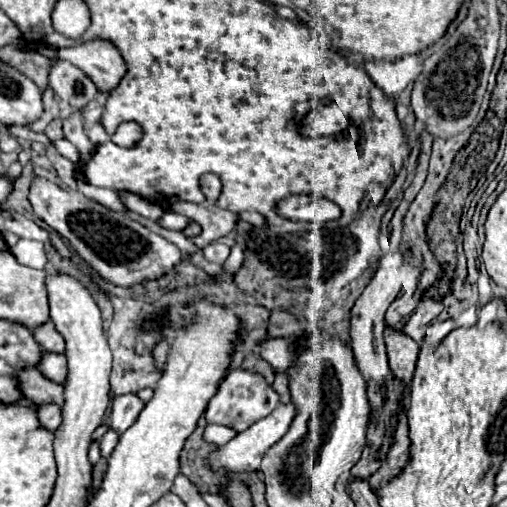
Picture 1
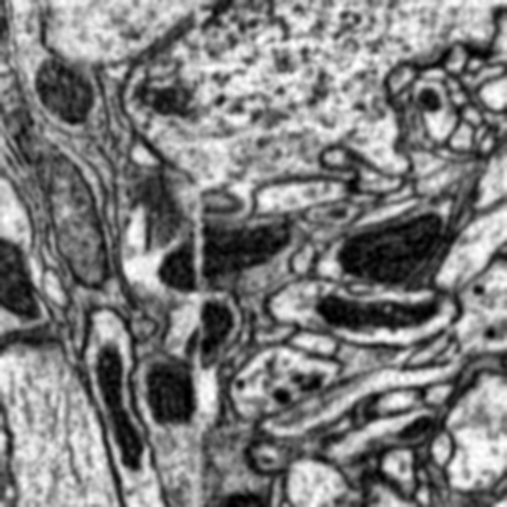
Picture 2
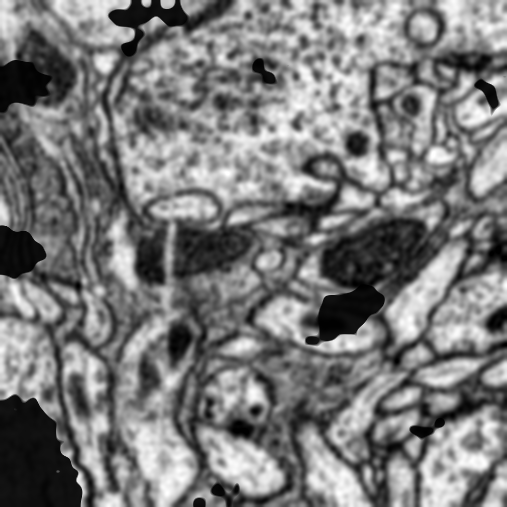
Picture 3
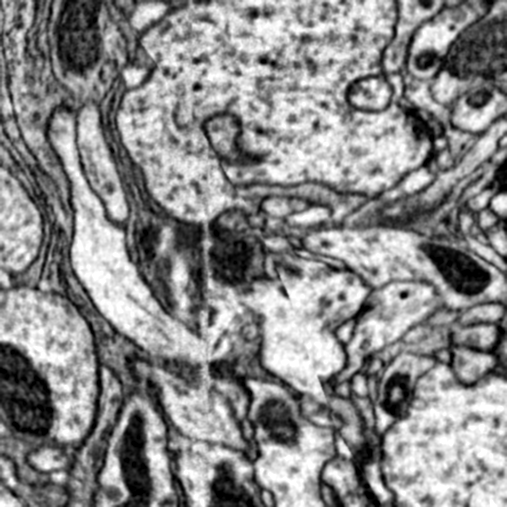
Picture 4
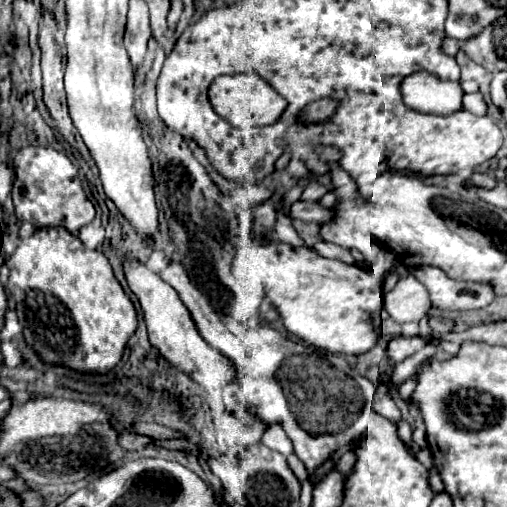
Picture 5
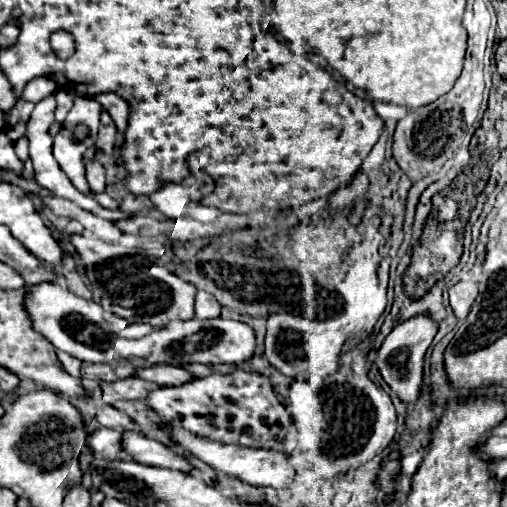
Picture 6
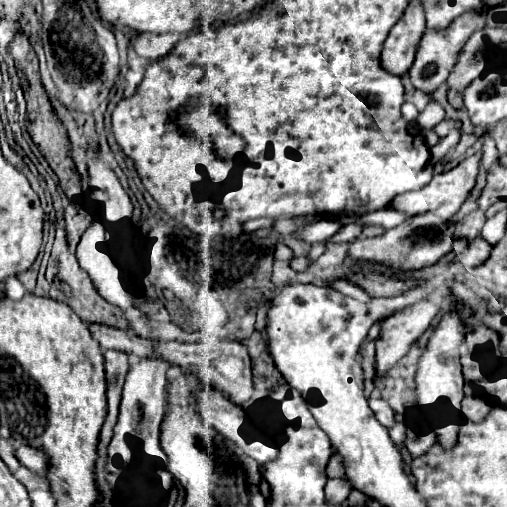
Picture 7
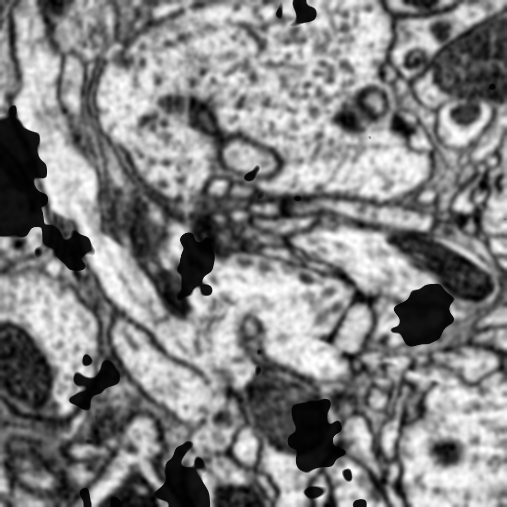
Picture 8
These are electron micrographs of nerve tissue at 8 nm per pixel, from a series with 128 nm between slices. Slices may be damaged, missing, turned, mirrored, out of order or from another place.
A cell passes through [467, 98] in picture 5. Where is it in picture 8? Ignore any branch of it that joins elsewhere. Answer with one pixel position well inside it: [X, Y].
[418, 138]

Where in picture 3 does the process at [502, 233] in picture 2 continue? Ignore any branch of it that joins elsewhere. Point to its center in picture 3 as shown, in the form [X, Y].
[406, 317]

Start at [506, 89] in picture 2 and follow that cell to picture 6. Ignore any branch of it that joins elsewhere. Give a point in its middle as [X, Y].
[15, 120]

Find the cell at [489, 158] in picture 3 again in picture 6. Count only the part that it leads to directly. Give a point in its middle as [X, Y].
[9, 206]

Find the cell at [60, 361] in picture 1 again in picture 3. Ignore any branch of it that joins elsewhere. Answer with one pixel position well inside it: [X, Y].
[410, 394]

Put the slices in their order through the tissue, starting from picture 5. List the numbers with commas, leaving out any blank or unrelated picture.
5, 8, 4, 7, 1, 3, 2, 6

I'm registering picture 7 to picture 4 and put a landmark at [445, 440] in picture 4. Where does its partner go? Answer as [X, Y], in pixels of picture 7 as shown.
[461, 464]

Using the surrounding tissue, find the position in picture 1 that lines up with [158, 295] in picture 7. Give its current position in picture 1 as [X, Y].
[362, 290]

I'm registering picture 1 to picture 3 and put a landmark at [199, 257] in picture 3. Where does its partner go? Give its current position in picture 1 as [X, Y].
[285, 257]

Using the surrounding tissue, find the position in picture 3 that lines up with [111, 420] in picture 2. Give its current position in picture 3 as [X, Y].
[74, 418]

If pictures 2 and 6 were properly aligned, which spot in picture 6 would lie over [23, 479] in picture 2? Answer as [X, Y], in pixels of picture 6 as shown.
[493, 502]

